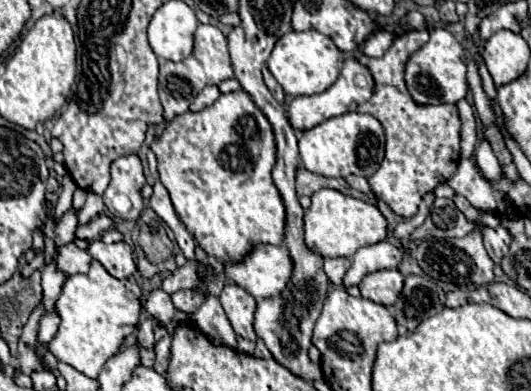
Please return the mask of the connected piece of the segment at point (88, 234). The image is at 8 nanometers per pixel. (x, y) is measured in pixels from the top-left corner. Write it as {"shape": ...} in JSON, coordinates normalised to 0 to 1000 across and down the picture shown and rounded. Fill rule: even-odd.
{"shape":[[[185,550],[181,560],[173,560],[166,575],[158,581],[147,581],[143,591],[143,606],[151,611],[166,611],[166,616],[177,616],[177,611],[188,611],[188,601],[196,596],[196,581],[211,581],[211,560],[203,550]]]}

